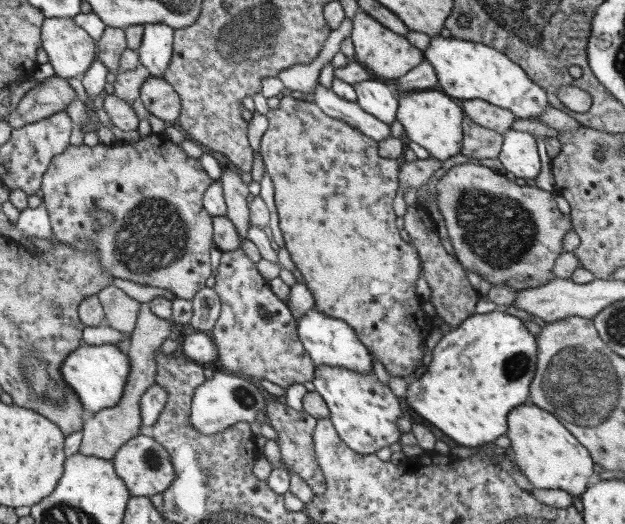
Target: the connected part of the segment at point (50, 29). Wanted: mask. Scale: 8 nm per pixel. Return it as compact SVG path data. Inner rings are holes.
M47 18L41 27L42 47L49 57L49 63L53 66L57 76L63 78L80 78L91 68L96 57L97 41L89 36L78 24L73 22L73 18Z

